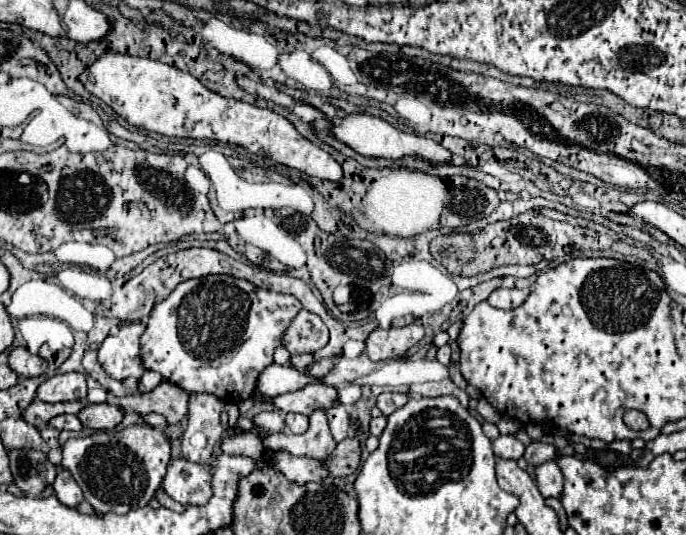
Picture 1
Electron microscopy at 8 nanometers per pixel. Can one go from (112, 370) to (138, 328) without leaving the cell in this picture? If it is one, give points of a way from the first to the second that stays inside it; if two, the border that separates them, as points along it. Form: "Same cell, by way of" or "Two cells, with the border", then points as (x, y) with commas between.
Same cell, by way of (114, 369)

